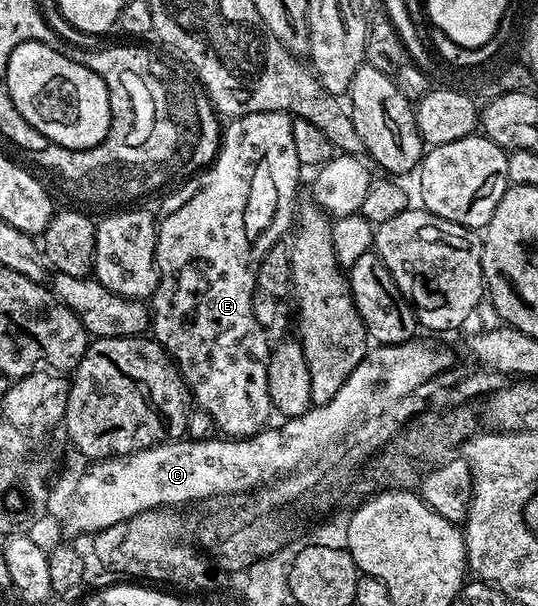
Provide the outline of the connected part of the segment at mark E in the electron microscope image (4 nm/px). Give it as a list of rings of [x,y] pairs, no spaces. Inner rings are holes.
[[[257,112],[240,116],[229,121],[220,136],[218,155],[212,163],[189,177],[187,184],[182,184],[171,196],[162,200],[162,205],[156,208],[156,223],[158,237],[156,238],[156,266],[158,267],[158,284],[154,287],[153,296],[149,297],[150,323],[153,339],[165,348],[173,360],[182,380],[192,397],[193,403],[201,411],[207,412],[212,418],[215,429],[226,438],[245,438],[267,427],[269,416],[272,416],[272,405],[268,394],[268,362],[272,351],[272,340],[269,340],[267,329],[256,322],[256,314],[252,314],[252,298],[258,287],[258,271],[260,262],[274,244],[283,239],[282,235],[289,233],[292,221],[296,216],[294,199],[298,196],[298,179],[304,173],[304,165],[296,158],[296,142],[292,142],[292,117],[288,112]]]

